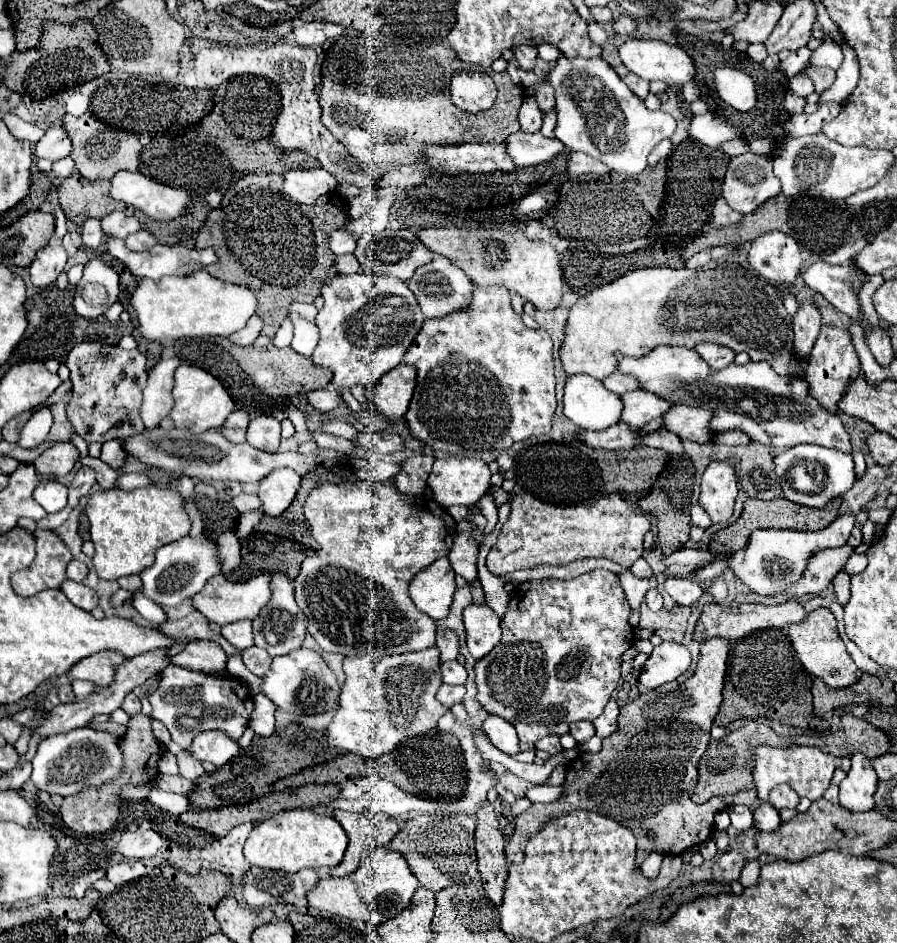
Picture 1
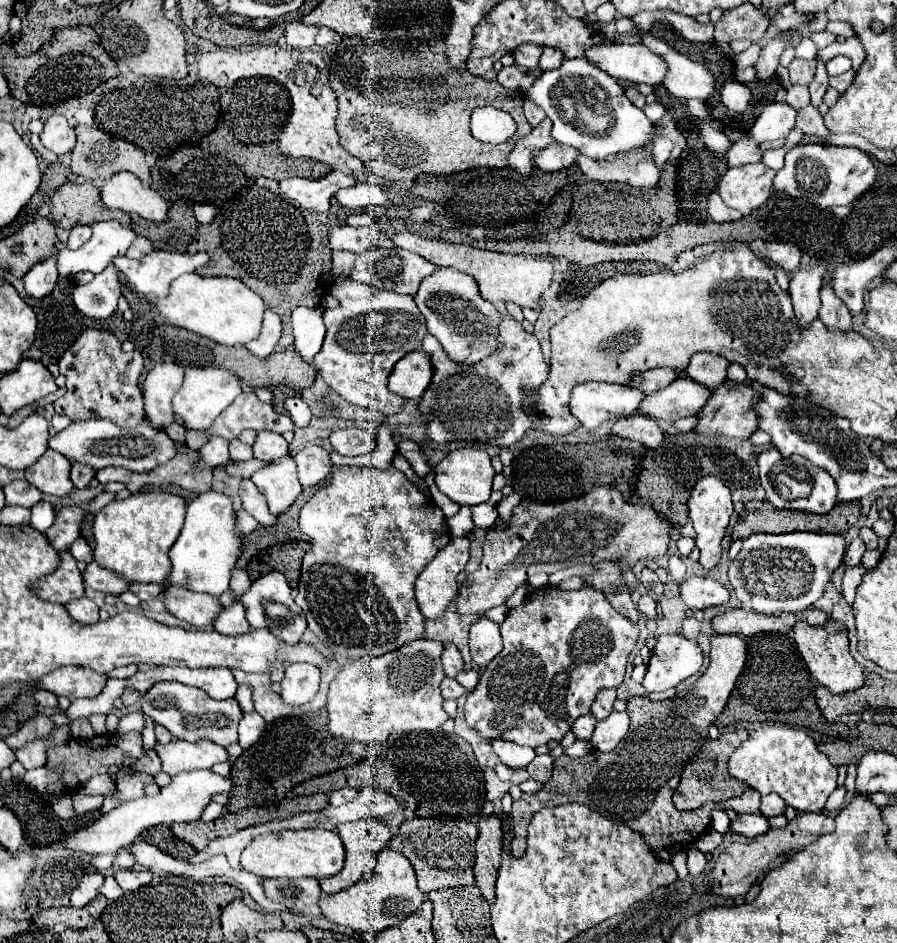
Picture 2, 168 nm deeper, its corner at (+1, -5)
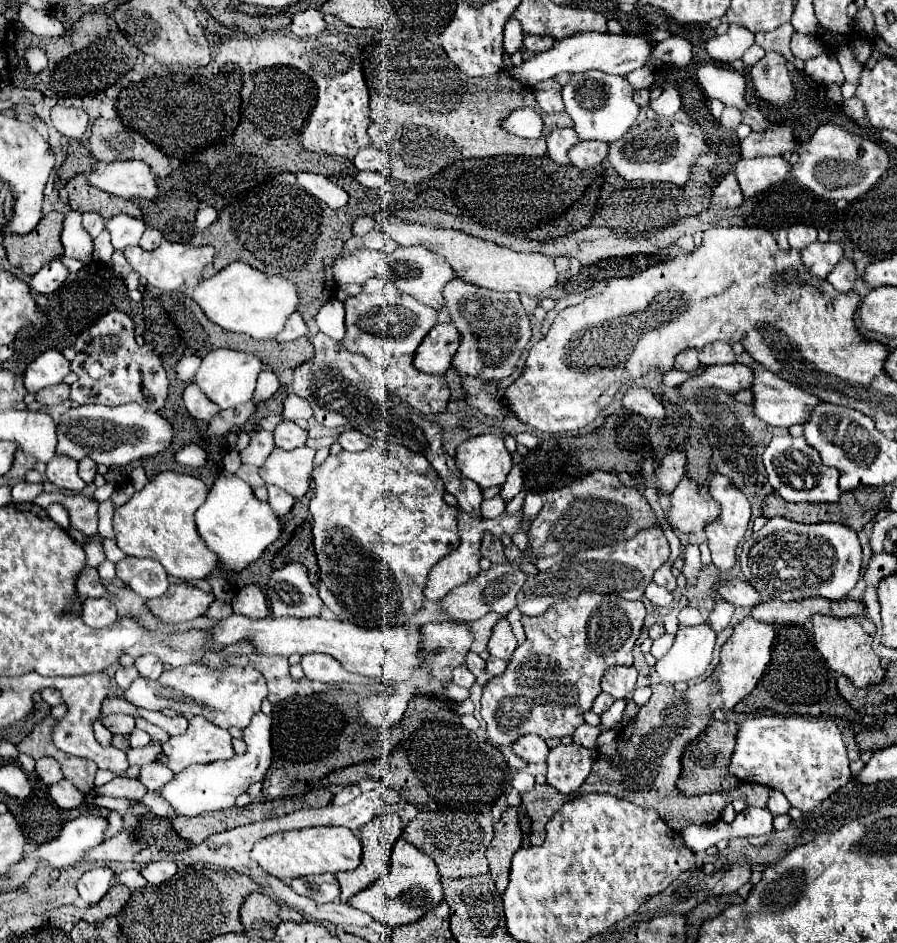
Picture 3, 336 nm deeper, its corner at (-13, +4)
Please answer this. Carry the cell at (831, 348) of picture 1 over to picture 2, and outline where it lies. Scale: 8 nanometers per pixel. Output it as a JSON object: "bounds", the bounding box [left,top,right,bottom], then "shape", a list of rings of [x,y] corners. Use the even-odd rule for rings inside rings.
{"bounds":[820,284,852,332],"shape":[[[828,284],[822,286],[820,298],[822,298],[820,322],[828,330],[836,330],[836,332],[852,330],[852,316],[848,312],[848,308],[844,308],[844,304],[840,304],[840,300],[836,300],[836,296],[832,296],[832,288],[828,288]]]}

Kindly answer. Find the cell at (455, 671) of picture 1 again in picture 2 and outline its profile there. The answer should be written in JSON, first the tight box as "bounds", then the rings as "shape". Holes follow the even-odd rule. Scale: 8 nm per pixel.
{"bounds":[456,670,478,692],"shape":[[[462,670],[462,672],[458,672],[456,674],[456,680],[470,692],[470,690],[474,690],[476,688],[476,684],[478,684],[478,672],[474,672],[474,670]]]}

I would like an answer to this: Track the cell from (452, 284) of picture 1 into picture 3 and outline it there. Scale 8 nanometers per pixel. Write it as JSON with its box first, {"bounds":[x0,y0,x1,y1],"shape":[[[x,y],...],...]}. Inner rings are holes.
{"bounds":[444,277,532,381],"shape":[[[456,277],[446,285],[444,297],[446,309],[462,333],[460,349],[452,357],[452,367],[458,371],[458,375],[478,377],[482,381],[502,381],[510,377],[516,369],[520,353],[532,339],[530,317],[524,311],[518,293],[494,293],[490,289],[462,283],[462,279]]]}

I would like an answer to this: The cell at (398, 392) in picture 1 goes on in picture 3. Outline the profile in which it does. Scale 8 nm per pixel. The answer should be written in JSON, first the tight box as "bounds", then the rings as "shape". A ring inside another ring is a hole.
{"bounds":[416,323,462,375],"shape":[[[436,323],[418,347],[416,367],[420,367],[422,373],[446,375],[452,367],[452,357],[458,351],[460,341],[462,335],[454,323]]]}

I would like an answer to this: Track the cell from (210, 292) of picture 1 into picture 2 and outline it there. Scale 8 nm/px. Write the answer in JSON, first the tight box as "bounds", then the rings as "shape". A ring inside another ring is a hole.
{"bounds":[154,272,264,346],"shape":[[[196,272],[182,274],[170,284],[170,294],[154,300],[164,324],[190,330],[224,346],[238,346],[254,340],[262,326],[264,302],[236,278],[204,278]]]}

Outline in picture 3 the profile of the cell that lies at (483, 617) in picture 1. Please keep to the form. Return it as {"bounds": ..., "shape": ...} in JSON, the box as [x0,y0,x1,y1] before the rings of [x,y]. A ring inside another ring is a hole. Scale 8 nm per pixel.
{"bounds":[488,619,516,659],"shape":[[[500,619],[498,625],[494,627],[492,631],[492,637],[488,641],[488,653],[492,657],[498,657],[498,659],[510,659],[512,653],[516,649],[516,637],[512,633],[512,627],[508,623],[508,619]]]}

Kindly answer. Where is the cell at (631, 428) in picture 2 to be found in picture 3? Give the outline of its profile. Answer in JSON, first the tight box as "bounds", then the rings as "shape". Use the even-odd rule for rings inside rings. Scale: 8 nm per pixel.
{"bounds":[624,387,664,421],"shape":[[[630,387],[624,393],[624,407],[630,411],[636,411],[640,415],[644,415],[646,419],[658,419],[664,421],[664,405],[660,403],[660,399],[646,387]]]}

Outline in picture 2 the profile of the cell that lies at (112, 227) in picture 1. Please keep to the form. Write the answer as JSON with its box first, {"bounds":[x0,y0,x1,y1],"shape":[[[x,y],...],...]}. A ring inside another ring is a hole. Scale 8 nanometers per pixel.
{"bounds":[56,222,136,278],"shape":[[[98,222],[92,226],[90,240],[78,250],[70,250],[64,242],[56,242],[57,268],[60,278],[72,278],[80,270],[102,272],[112,258],[122,256],[134,242],[136,234],[120,222]]]}

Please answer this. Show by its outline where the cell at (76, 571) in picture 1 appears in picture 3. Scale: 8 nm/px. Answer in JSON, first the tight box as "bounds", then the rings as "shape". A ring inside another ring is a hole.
{"bounds":[116,557,168,599],"shape":[[[126,557],[116,563],[116,575],[140,597],[154,599],[162,597],[168,589],[168,573],[156,559]]]}

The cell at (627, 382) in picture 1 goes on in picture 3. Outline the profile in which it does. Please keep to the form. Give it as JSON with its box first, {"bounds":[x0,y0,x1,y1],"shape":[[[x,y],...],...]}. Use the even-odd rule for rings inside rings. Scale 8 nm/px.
{"bounds":[674,349,698,371],"shape":[[[688,349],[686,353],[678,355],[676,357],[676,363],[674,363],[674,369],[678,371],[694,371],[698,367],[698,351],[696,349]]]}

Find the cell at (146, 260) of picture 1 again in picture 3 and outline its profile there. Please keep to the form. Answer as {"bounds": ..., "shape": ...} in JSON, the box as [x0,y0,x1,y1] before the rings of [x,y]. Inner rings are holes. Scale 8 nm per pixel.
{"bounds":[124,241,214,293],"shape":[[[162,241],[160,247],[154,249],[154,251],[144,251],[140,247],[126,247],[124,257],[132,265],[132,269],[136,273],[140,273],[142,279],[150,287],[154,287],[160,293],[172,293],[172,291],[180,291],[190,277],[198,277],[202,273],[202,269],[212,263],[214,249],[212,247],[198,247],[196,249],[196,247],[188,245],[188,243]]]}

